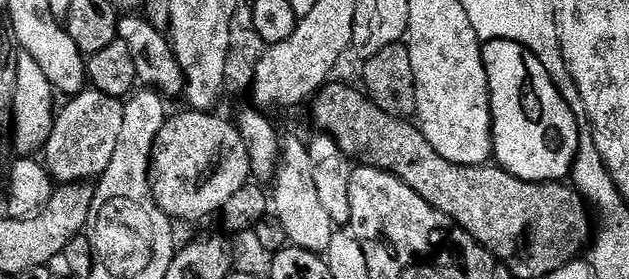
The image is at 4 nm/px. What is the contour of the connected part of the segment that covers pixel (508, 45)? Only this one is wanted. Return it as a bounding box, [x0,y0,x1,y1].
[483,41,581,183]

